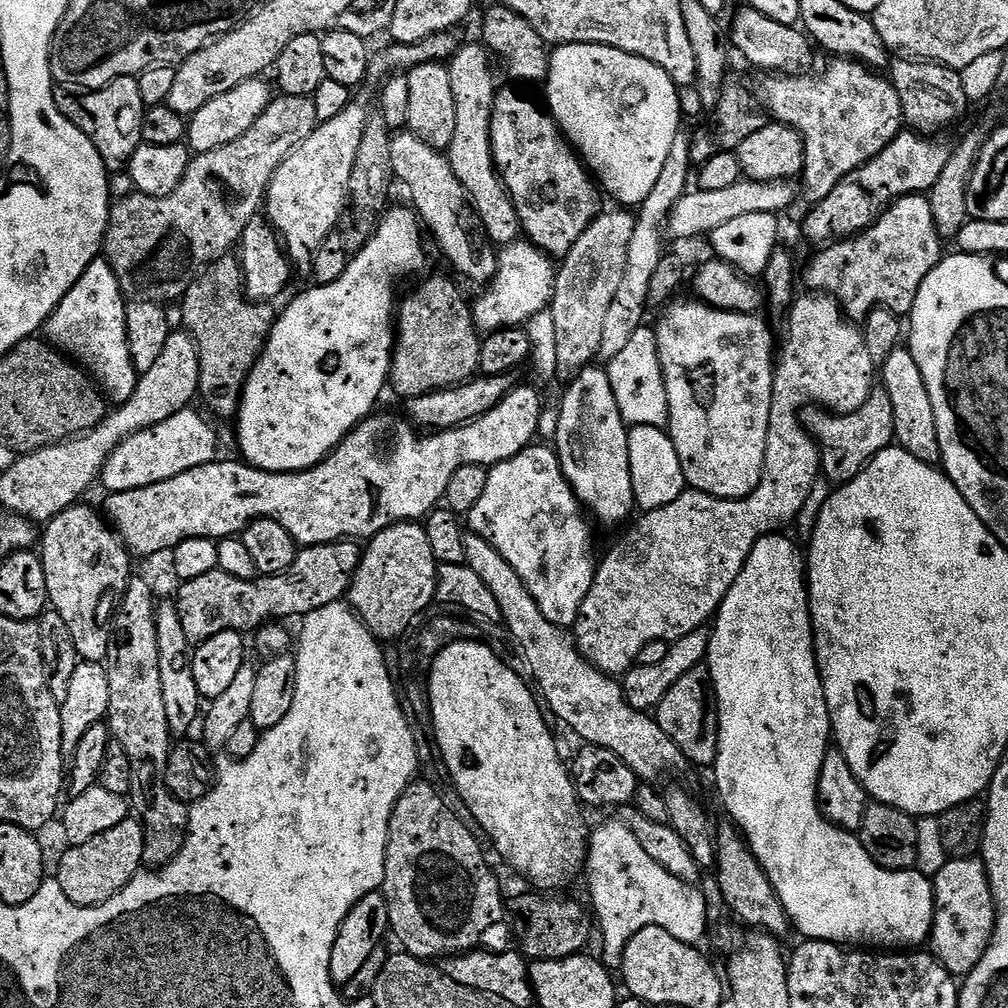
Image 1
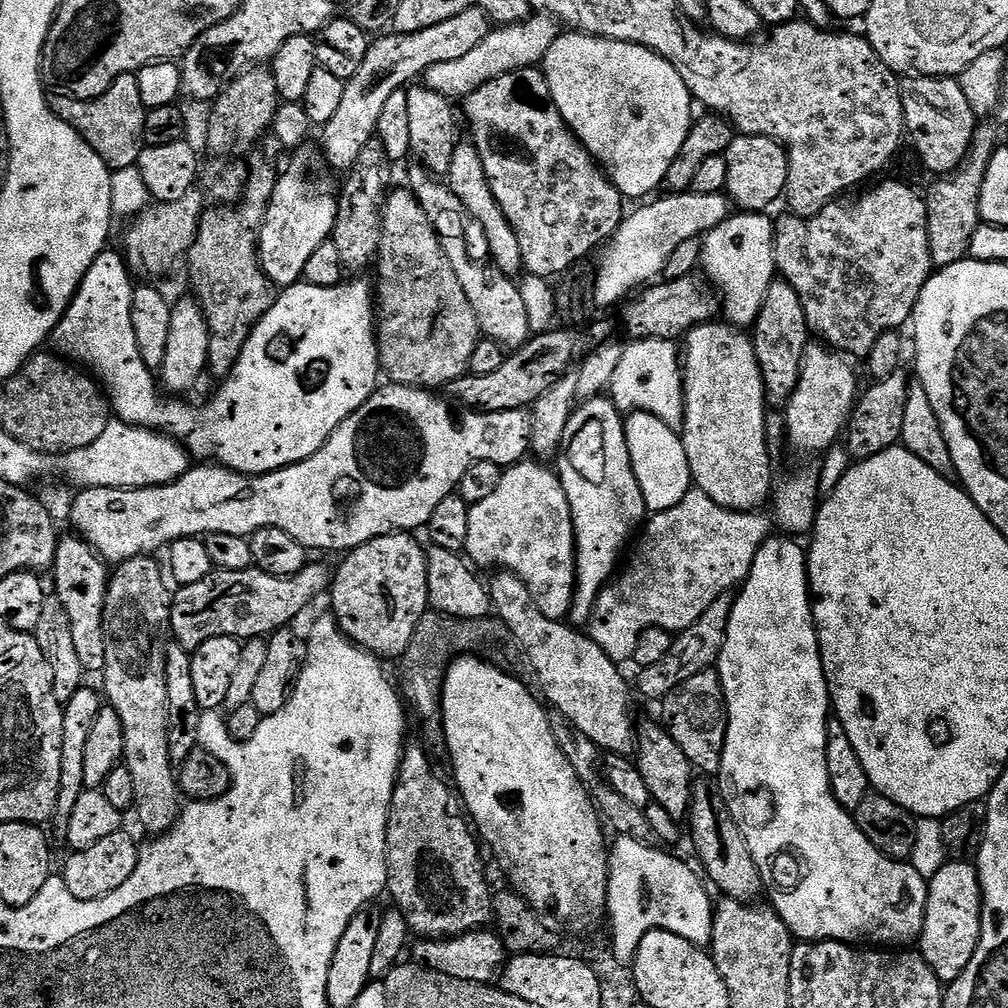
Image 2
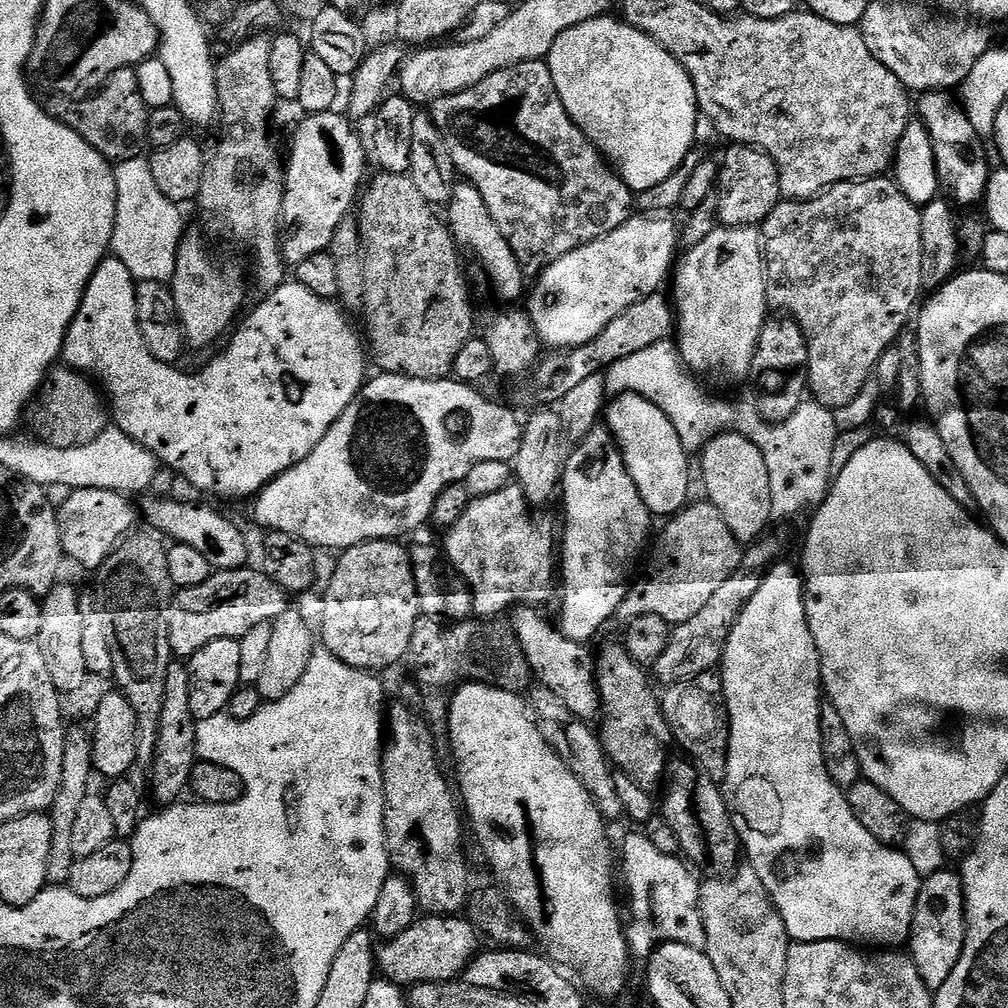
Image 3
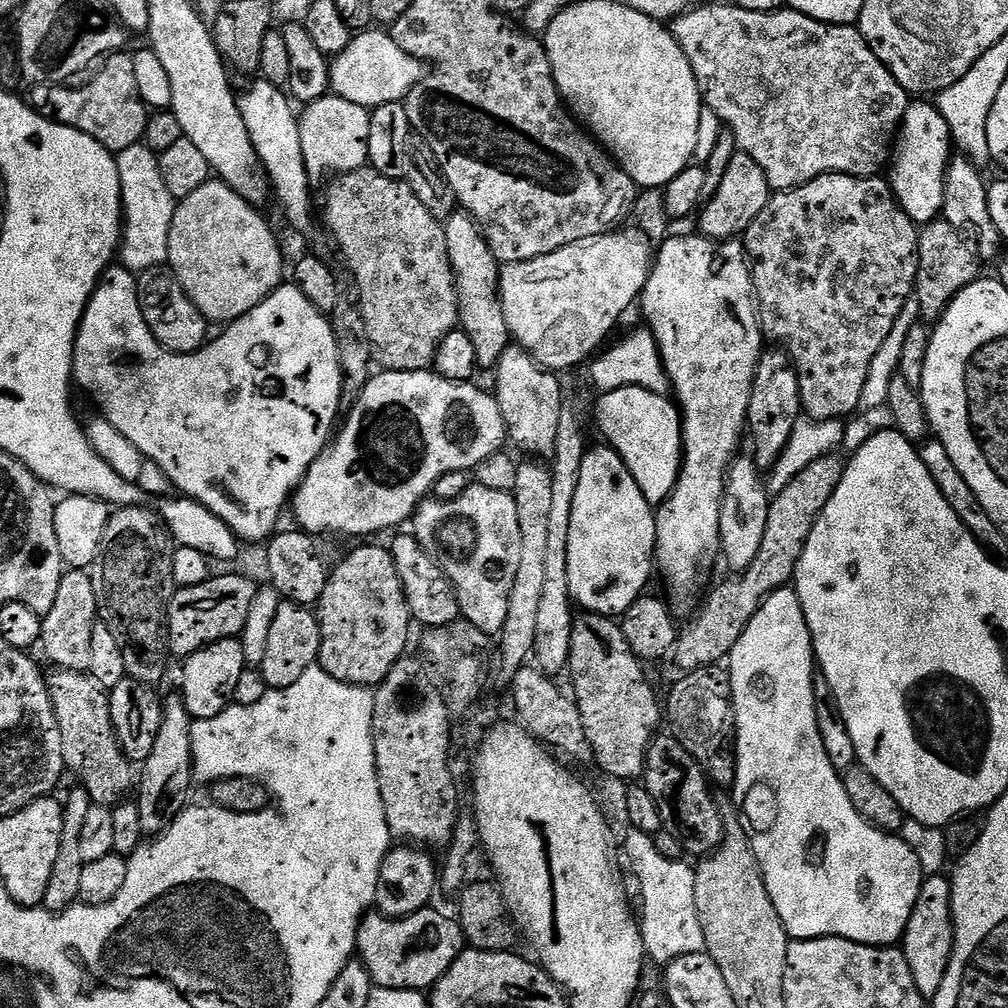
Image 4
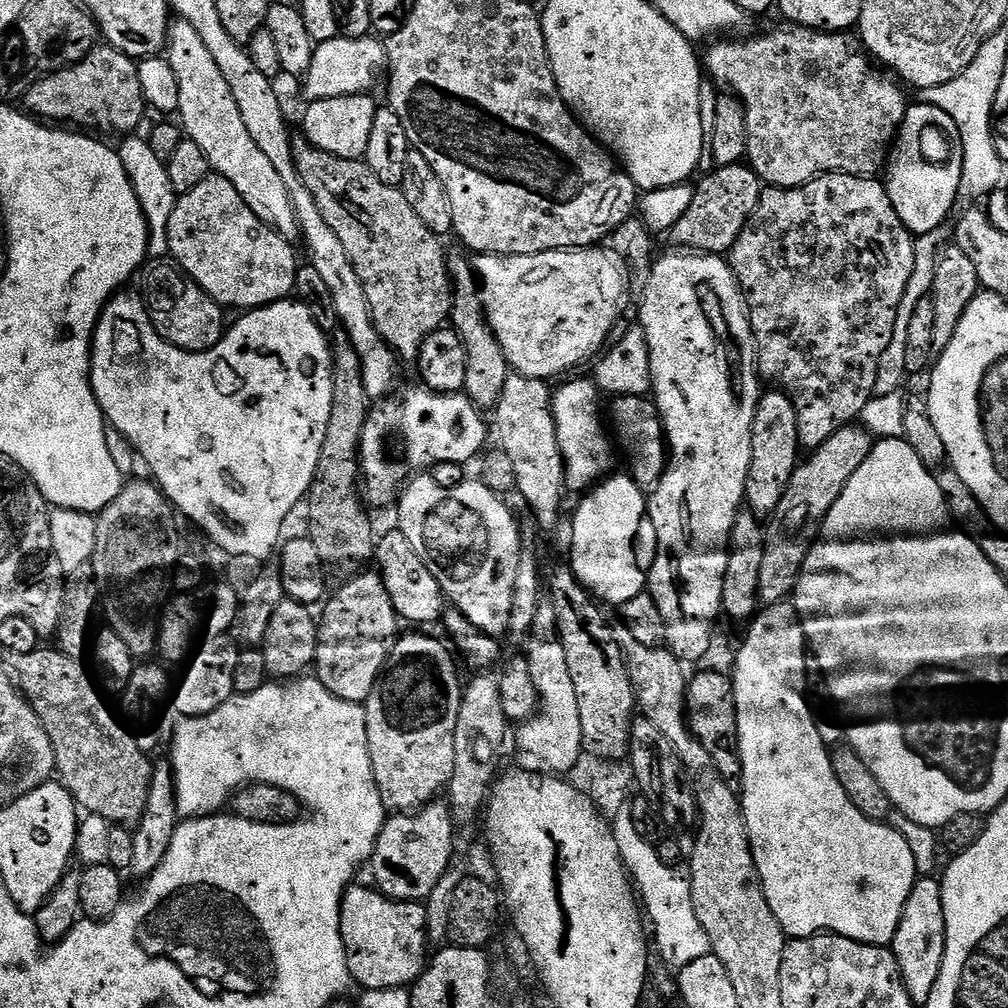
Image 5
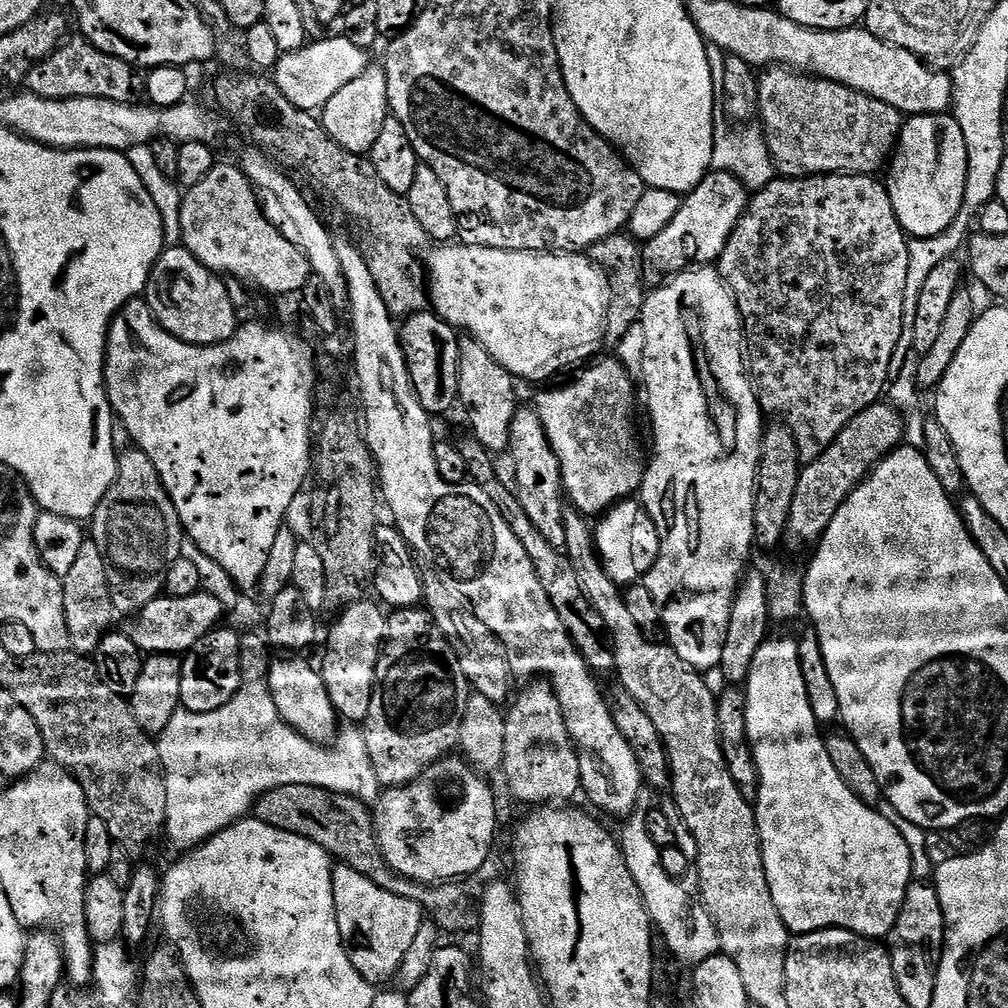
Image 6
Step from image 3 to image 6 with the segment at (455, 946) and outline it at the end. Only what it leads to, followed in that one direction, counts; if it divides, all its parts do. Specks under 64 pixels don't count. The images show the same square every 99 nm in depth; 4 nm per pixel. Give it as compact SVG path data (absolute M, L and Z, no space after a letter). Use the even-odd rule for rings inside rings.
M337 863L333 867L332 885L338 930L354 970L358 970L366 982L384 986L380 984L399 973L402 958L406 958L410 946L414 946L414 938L418 938L418 930L426 923L424 909L418 902L410 902L410 898L398 898L398 894L374 886L370 878L358 874L358 870L348 864Z

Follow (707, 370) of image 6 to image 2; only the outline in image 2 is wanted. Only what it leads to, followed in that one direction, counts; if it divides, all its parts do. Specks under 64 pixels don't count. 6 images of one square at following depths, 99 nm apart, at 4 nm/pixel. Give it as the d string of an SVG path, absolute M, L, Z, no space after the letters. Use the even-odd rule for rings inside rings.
M759 212L732 214L703 237L699 267L708 283L718 290L723 319L733 326L755 325L758 310L762 310L762 298L766 298L766 290L777 279L776 230L770 217Z

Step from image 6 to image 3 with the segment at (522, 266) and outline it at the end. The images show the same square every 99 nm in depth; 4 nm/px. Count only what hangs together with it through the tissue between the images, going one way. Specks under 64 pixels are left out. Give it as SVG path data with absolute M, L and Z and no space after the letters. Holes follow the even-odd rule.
M634 214L622 226L610 230L610 234L578 246L578 250L570 250L570 254L562 254L562 258L546 264L526 296L526 311L534 322L534 330L540 335L541 345L552 350L582 346L590 342L590 338L598 338L626 306L634 306L634 302L661 291L678 256L678 224L668 219L672 218L664 214Z

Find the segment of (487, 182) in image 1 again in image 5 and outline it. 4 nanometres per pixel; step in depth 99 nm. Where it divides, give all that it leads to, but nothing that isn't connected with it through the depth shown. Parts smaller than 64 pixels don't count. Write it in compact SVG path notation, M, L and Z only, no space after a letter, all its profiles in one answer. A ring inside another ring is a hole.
M452 254L448 257L448 274L452 278L454 289L450 324L466 346L466 382L463 395L469 396L476 403L477 408L492 410L502 398L502 390L508 381L510 369L506 354L494 330L488 325L488 316L484 313L482 288L478 283L473 261L467 255L464 256Z

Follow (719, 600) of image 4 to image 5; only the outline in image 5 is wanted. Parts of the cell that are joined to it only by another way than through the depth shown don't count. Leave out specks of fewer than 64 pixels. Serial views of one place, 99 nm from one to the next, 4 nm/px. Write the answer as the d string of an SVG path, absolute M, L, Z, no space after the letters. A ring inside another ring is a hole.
M849 426L838 430L838 434L830 434L822 446L811 449L809 460L797 463L778 510L766 520L762 571L758 574L759 601L763 605L781 603L793 593L813 543L821 535L826 514L846 490L846 482L854 478L854 470L866 462L873 443L874 437L867 428Z

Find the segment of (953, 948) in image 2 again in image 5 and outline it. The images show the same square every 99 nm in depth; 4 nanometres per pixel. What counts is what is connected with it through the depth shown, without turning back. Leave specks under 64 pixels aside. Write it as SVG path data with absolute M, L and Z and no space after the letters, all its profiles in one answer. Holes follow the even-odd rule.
M917 879L915 886L910 890L910 898L902 910L898 930L890 945L898 962L898 970L902 970L902 982L906 982L906 990L917 1006L927 1006L930 1002L930 994L934 994L934 986L938 982L938 974L942 970L944 961L945 934L946 922L940 880Z

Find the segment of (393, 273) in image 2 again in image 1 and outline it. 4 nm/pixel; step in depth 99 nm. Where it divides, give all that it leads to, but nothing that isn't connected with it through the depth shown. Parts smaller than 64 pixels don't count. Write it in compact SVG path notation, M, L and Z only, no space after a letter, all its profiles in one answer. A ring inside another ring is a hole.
M436 276L416 288L408 297L401 299L394 317L394 343L392 345L392 375L390 388L405 401L418 398L422 394L437 392L443 388L454 388L465 384L480 372L480 342L482 336L472 317L472 304L464 301L460 288L444 276Z

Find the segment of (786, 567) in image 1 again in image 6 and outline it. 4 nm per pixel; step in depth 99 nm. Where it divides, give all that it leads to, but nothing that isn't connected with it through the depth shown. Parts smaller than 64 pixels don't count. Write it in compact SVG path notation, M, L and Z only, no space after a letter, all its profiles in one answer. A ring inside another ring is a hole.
M769 638L764 645L754 654L754 666L750 666L750 674L746 681L744 692L746 702L746 730L748 740L752 743L752 753L758 766L760 775L760 789L755 802L756 833L760 835L760 849L766 870L766 882L770 882L770 894L774 898L774 906L778 906L778 914L782 922L788 927L789 933L817 932L823 928L845 928L859 936L867 936L869 940L879 941L887 938L896 925L898 914L904 905L906 890L913 883L912 867L910 866L910 846L906 846L902 834L882 818L882 814L873 805L863 804L846 782L838 778L838 770L834 770L834 762L830 762L830 754L826 754L824 736L821 725L816 723L814 710L810 710L810 698L806 698L806 682L802 682L802 666L798 662L798 643L792 640L775 640Z

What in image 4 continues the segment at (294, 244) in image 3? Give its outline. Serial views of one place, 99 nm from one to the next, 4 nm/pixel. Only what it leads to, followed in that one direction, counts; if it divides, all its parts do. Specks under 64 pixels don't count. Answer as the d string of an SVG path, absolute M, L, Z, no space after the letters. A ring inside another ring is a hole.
M331 94L307 105L298 119L302 134L302 158L305 159L309 179L319 182L323 176L331 177L365 167L368 164L371 117L369 109L354 106L354 102L346 102L346 98Z

